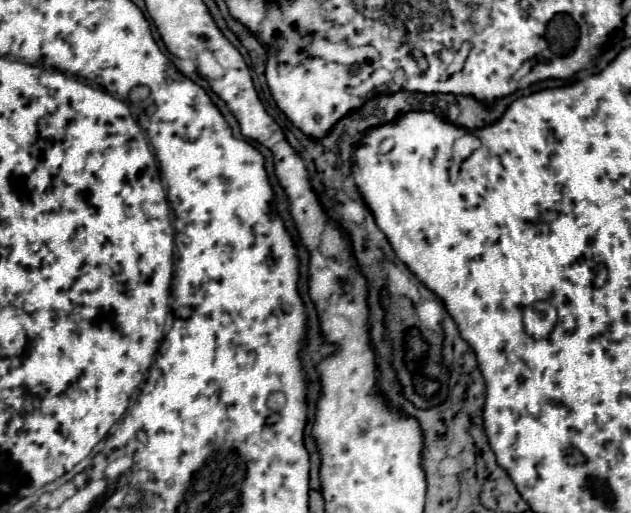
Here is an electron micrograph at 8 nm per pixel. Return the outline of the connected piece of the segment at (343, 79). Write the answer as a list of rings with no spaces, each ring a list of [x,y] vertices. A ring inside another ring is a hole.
[[[306,58],[302,64],[280,64],[277,59],[268,59],[266,64],[266,82],[270,86],[272,98],[286,118],[298,126],[306,128],[306,136],[322,140],[330,134],[334,124],[344,118],[348,112],[360,110],[360,98],[348,94],[350,86],[360,82],[360,76],[350,76],[348,68],[342,64],[324,64],[320,58]]]

